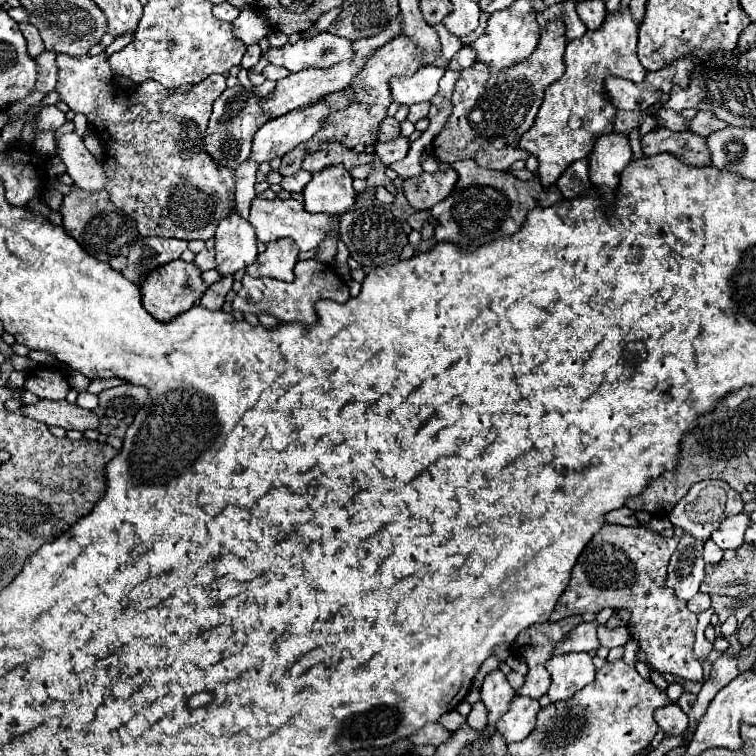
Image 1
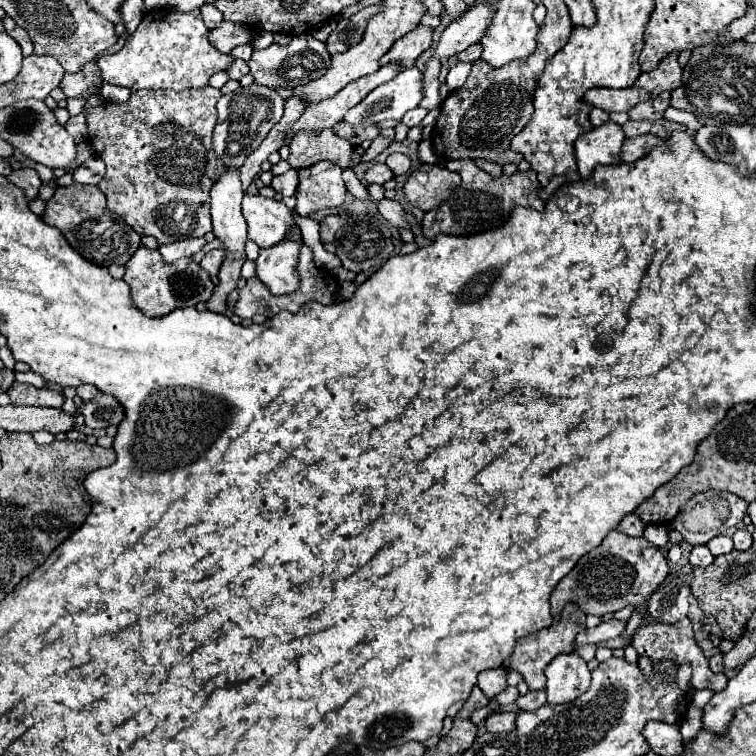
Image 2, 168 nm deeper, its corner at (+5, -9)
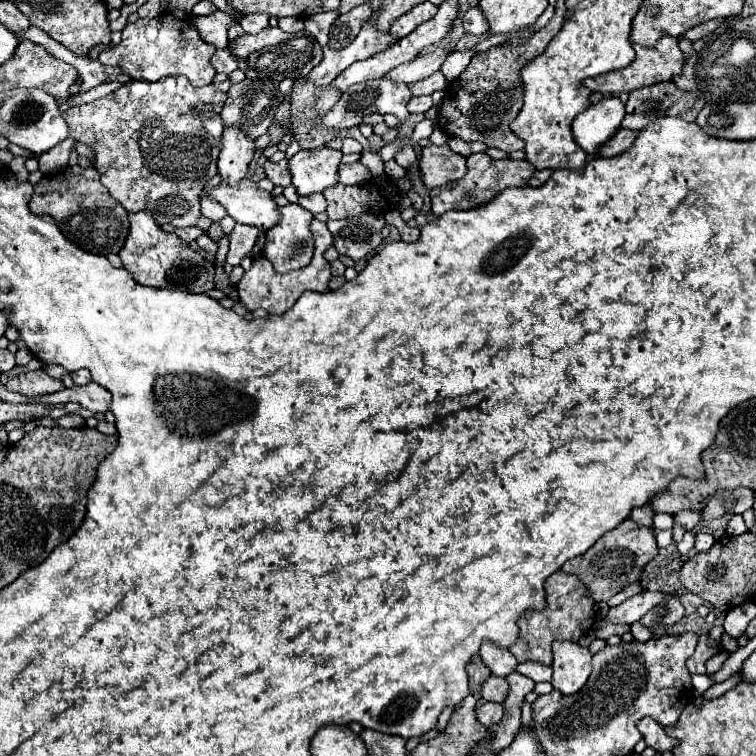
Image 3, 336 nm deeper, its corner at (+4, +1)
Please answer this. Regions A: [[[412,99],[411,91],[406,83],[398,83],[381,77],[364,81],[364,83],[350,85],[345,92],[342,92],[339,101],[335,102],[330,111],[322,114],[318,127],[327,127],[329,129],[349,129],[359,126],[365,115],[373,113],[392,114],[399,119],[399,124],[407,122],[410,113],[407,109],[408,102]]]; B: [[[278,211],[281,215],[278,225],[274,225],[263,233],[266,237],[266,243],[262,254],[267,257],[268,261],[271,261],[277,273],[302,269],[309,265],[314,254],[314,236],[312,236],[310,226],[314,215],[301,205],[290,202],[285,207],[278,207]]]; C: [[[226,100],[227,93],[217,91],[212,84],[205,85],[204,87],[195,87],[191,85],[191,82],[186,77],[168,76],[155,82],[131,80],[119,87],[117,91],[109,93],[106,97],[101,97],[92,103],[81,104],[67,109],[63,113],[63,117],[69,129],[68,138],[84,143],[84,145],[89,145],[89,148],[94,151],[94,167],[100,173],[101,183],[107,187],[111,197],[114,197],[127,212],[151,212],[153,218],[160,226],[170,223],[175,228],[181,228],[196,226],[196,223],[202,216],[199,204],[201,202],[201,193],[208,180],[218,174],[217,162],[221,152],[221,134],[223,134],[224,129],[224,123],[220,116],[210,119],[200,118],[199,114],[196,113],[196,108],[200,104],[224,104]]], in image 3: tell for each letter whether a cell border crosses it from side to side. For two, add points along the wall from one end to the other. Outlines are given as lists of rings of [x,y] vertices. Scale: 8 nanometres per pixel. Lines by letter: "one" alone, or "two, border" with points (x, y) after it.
A: one
B: one
C: one

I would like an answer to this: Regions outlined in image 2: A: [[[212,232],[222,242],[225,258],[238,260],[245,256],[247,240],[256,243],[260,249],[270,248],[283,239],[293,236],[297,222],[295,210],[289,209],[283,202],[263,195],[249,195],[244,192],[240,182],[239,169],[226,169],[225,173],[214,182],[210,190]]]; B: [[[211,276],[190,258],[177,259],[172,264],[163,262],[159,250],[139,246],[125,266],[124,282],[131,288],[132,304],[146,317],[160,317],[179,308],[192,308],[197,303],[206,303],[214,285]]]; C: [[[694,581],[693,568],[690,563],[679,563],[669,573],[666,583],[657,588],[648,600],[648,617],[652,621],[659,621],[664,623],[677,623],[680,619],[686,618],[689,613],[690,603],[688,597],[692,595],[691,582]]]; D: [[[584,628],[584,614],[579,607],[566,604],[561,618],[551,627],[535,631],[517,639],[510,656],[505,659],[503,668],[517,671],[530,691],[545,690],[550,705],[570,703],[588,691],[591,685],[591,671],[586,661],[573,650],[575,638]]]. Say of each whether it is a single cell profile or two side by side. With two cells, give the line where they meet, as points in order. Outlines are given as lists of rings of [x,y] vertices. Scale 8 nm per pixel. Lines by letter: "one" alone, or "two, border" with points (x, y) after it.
A: two, border (245, 193), (240, 203), (240, 210), (246, 224), (248, 239)
B: one
C: one
D: two, border (573, 651), (558, 654), (544, 668), (546, 678), (545, 689)

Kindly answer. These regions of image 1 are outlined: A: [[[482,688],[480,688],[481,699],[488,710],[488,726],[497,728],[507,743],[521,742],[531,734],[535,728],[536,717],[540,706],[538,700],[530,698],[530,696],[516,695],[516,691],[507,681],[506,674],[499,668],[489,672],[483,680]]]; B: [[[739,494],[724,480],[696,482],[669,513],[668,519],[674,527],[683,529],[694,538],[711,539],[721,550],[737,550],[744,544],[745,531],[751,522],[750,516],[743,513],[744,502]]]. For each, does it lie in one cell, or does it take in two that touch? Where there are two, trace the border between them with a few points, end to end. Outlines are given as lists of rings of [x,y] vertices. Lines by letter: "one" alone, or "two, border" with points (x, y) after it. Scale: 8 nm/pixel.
A: two, border (515, 694), (508, 707), (496, 720), (495, 726)
B: two, border (742, 513), (739, 512), (728, 516), (710, 534), (710, 538)

